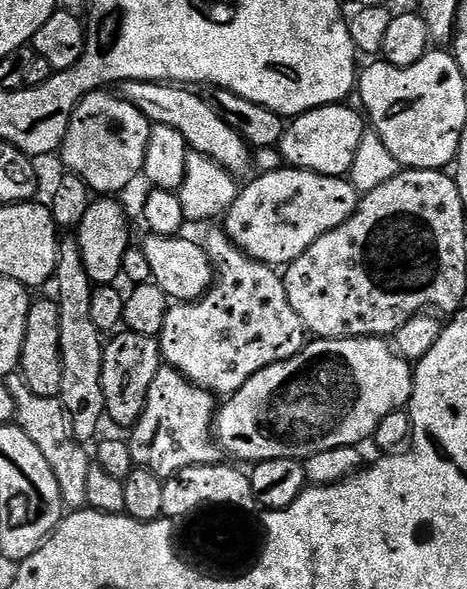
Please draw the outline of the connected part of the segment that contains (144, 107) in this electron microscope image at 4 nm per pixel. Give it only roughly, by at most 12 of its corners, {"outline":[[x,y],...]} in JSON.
{"outline":[[126,81],[121,99],[231,175],[253,148],[195,90]]}

